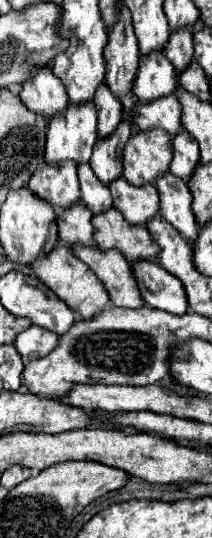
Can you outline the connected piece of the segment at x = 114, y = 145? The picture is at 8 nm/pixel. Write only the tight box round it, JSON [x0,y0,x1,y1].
[90,120,130,184]

